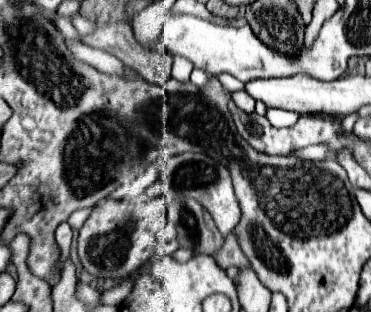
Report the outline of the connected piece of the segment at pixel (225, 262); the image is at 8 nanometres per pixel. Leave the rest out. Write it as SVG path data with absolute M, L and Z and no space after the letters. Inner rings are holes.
M232 236L226 238L224 246L220 248L220 252L216 254L216 262L218 266L222 266L226 270L226 266L238 266L238 268L250 268L250 262L248 258L244 256L242 248L234 242Z

